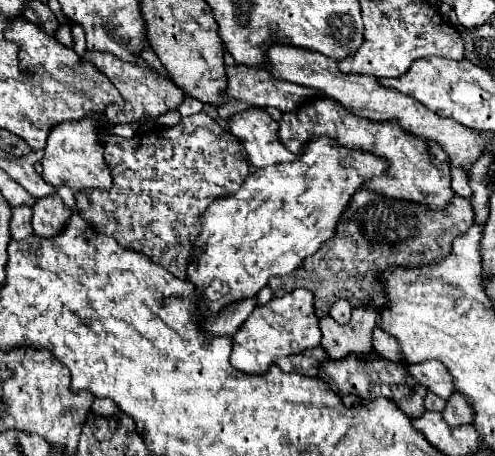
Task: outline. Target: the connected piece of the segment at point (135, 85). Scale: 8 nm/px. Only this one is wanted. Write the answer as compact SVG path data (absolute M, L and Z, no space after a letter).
M85 51L81 61L93 63L95 69L101 71L117 87L117 91L121 93L125 105L119 107L119 105L111 103L105 109L105 117L109 121L113 121L113 123L131 123L131 121L139 121L143 117L159 117L161 113L167 113L169 109L175 109L183 101L183 91L177 85L173 85L173 81L169 81L167 77L163 77L163 75L159 75L155 71L137 67L133 63L127 63L127 61L121 61L121 59L113 57L111 53Z

